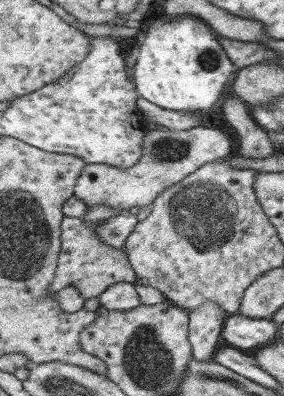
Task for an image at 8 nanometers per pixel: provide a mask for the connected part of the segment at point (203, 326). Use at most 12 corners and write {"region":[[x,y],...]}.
{"region":[[215,301],[190,311],[194,359],[210,361],[230,312]]}

